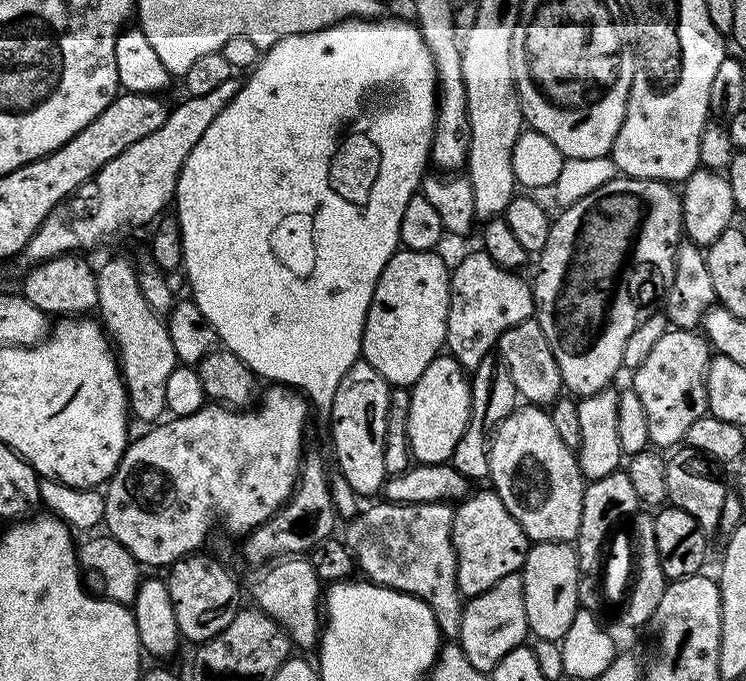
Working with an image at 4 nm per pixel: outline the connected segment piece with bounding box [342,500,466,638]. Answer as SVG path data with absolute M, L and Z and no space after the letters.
M379 502L373 508L366 507L343 525L342 540L352 553L358 568L373 585L381 584L384 590L393 588L400 593L408 592L417 600L424 600L436 616L441 633L448 638L460 635L460 622L466 608L462 603L462 593L456 582L456 547L452 541L454 508L451 503L422 502L421 504L393 504Z

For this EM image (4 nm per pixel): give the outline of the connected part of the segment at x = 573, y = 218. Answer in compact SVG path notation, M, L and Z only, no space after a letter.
M620 174L592 193L586 194L584 198L579 198L573 205L565 207L560 213L562 213L560 217L555 217L552 220L550 238L546 238L546 246L538 254L540 269L537 270L536 280L534 279L532 284L532 295L536 298L534 318L542 326L542 334L546 334L546 342L554 354L554 362L558 362L558 370L564 388L573 397L583 398L598 394L613 383L612 379L624 368L624 351L630 334L634 334L634 330L638 330L640 323L646 318L650 318L653 312L661 307L666 281L670 282L675 277L676 252L679 250L682 237L685 235L683 206L681 193L671 183L664 183L660 180L636 180Z

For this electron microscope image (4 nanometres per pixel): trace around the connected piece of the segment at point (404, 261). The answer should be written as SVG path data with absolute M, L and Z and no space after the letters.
M397 250L374 286L360 351L362 359L374 366L389 385L416 384L422 378L422 370L445 347L450 268L444 265L440 254L436 250Z

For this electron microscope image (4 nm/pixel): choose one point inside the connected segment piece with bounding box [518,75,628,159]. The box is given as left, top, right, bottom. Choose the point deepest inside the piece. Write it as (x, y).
(577, 135)

